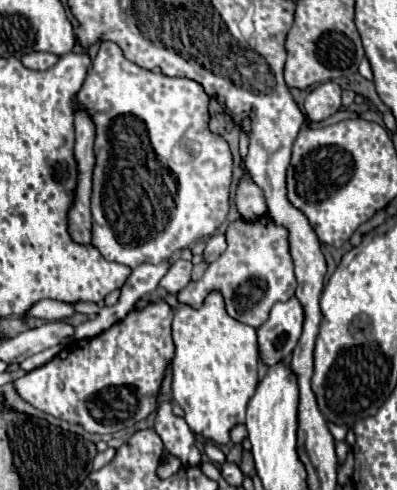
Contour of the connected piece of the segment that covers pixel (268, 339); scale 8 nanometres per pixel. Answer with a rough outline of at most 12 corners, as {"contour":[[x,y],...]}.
{"contour":[[296,296],[274,304],[256,330],[268,366],[290,360],[302,334]]}

